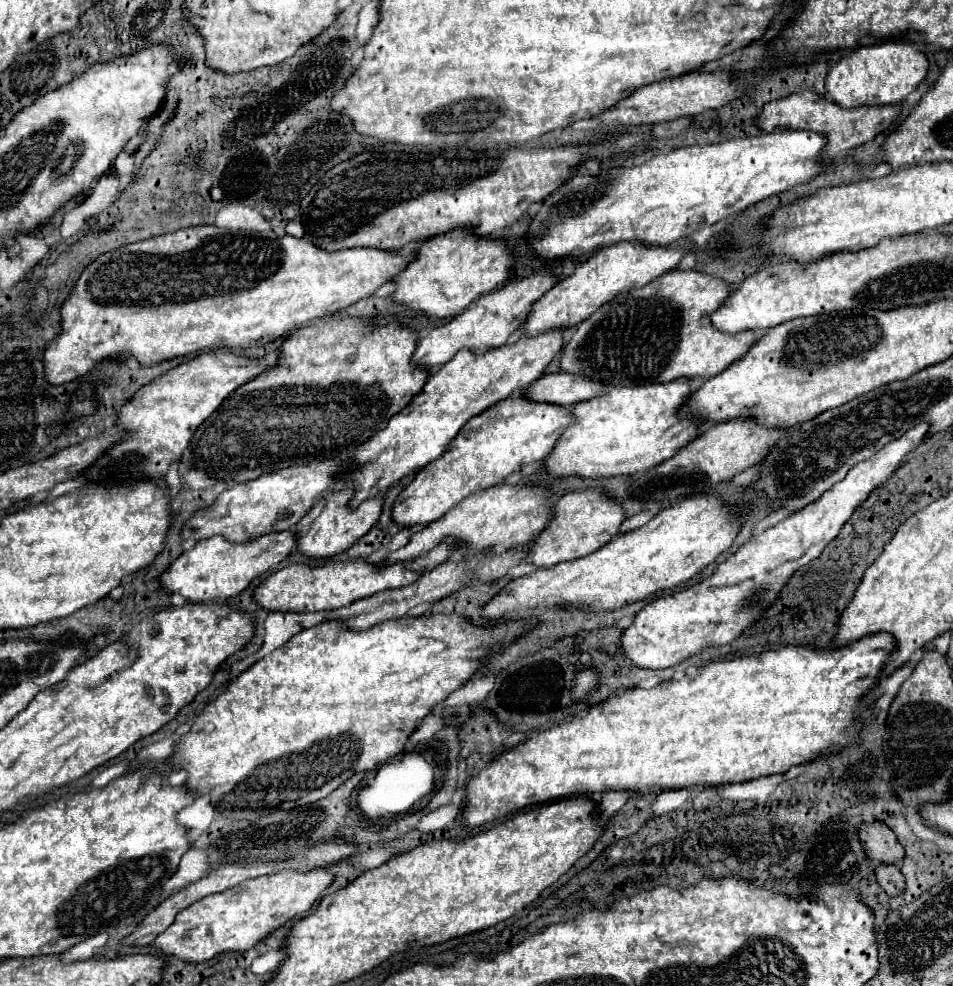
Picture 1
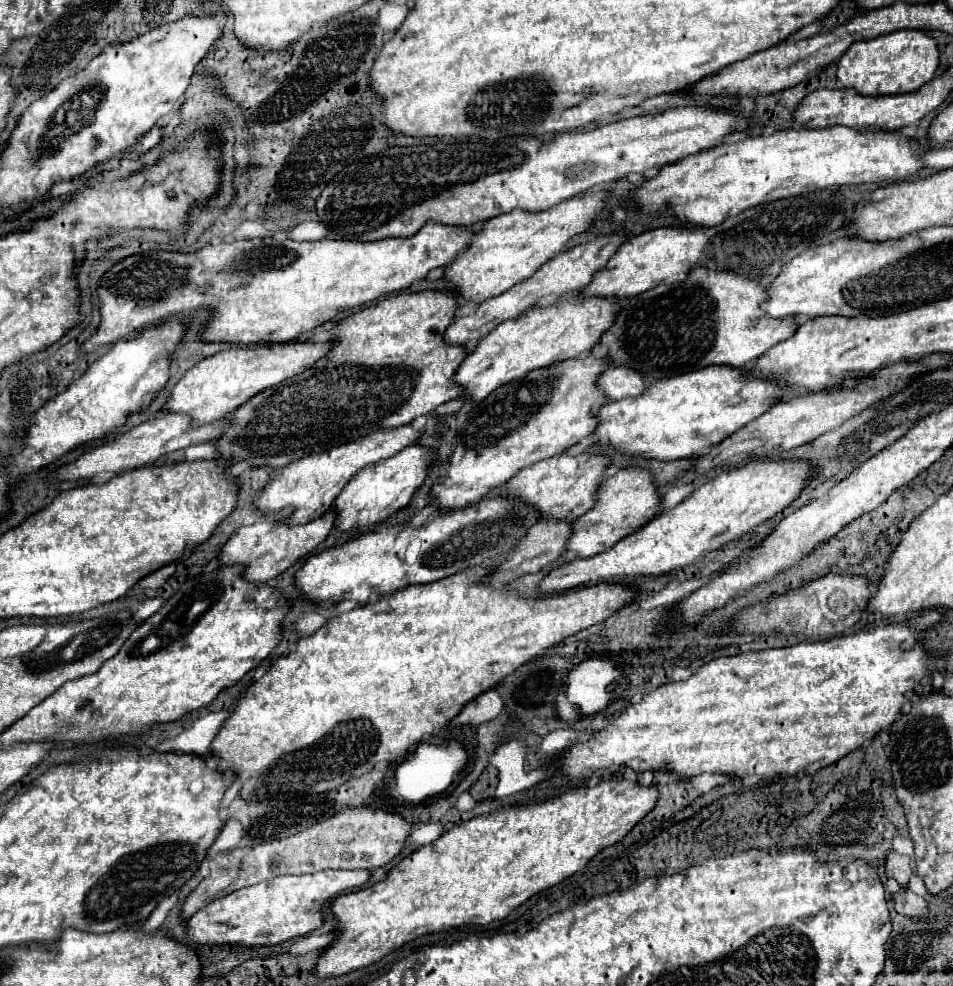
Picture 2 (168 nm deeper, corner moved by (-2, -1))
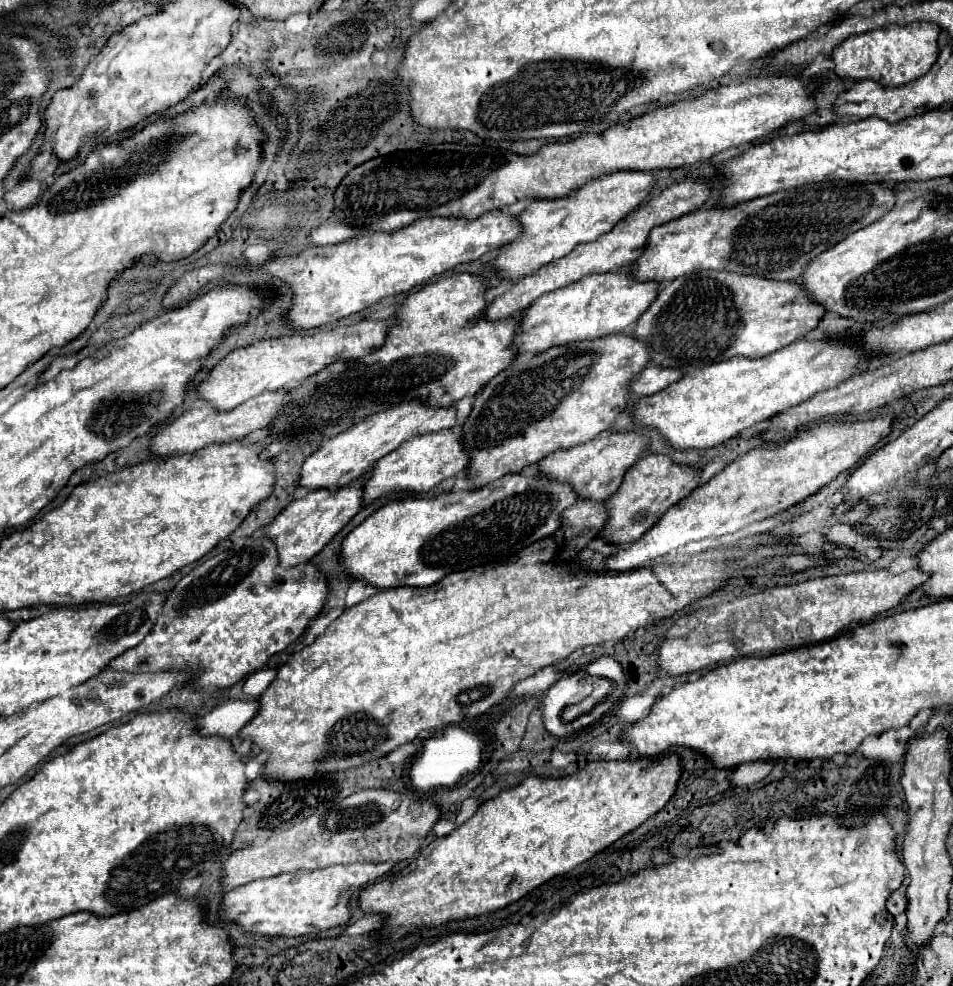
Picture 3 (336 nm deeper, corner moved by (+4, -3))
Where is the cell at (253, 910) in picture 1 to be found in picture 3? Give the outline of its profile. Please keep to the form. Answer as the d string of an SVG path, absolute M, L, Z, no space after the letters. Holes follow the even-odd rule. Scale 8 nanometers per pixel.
M394 860L388 862L356 862L356 864L336 864L320 870L298 870L290 874L278 874L272 878L262 878L248 882L244 886L234 888L224 896L224 904L220 910L220 918L224 922L236 922L244 926L248 932L258 932L266 936L304 936L304 934L318 934L336 926L344 926L350 920L350 898L358 888L372 884L376 878L386 874L396 866Z

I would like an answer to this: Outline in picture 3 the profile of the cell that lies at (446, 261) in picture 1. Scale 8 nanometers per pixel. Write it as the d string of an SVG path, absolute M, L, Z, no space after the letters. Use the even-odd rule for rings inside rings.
M618 170L596 178L582 188L572 190L564 198L534 202L532 210L524 210L518 216L520 224L524 226L522 236L498 250L498 256L492 260L492 266L496 266L506 280L514 282L528 274L534 274L538 268L566 256L578 244L592 242L602 234L610 232L626 214L638 208L638 204L650 194L654 184L656 176L652 172Z

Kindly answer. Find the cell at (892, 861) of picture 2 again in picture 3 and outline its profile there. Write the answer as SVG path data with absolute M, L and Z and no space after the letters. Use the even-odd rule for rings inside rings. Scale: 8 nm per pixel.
M902 886L900 890L896 890L896 894L892 894L888 898L888 912L892 916L898 916L898 914L902 914L906 910L906 906L908 906L908 898L906 898L906 888Z

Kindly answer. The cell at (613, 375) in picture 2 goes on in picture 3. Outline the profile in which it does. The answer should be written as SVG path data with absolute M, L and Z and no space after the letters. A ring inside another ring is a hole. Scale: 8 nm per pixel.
M648 366L644 368L644 372L640 372L640 376L630 384L632 392L636 396L650 396L656 394L664 388L668 388L670 384L678 382L682 378L682 372L676 368L662 368L662 366Z

